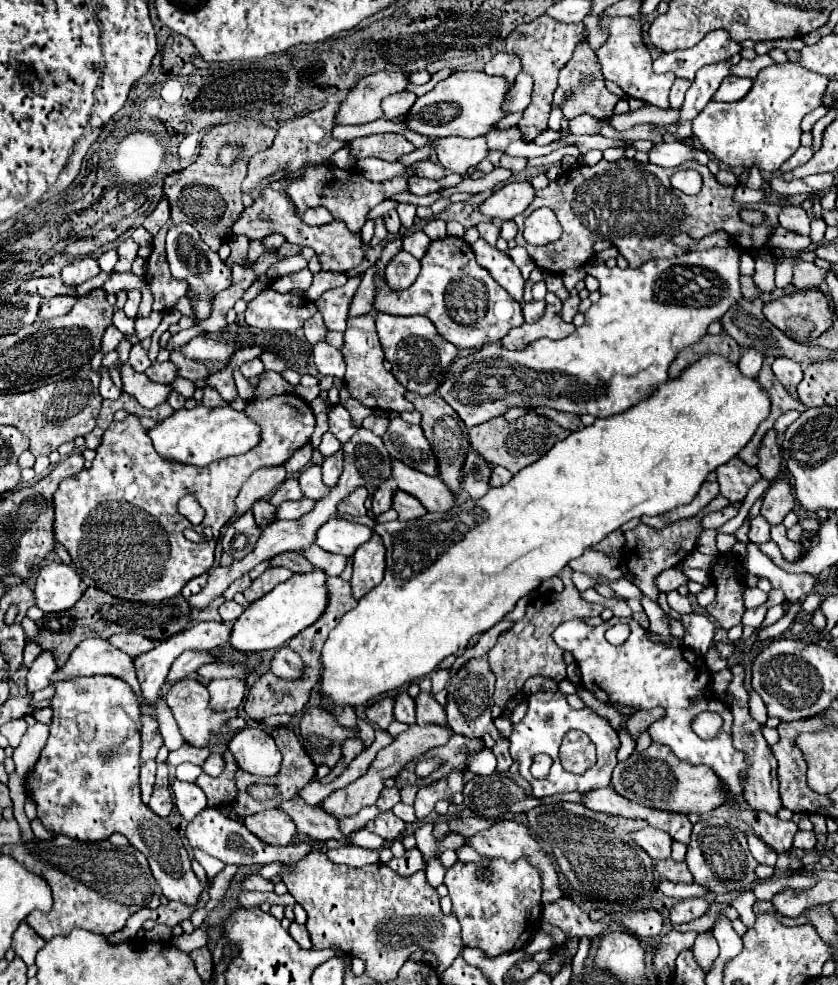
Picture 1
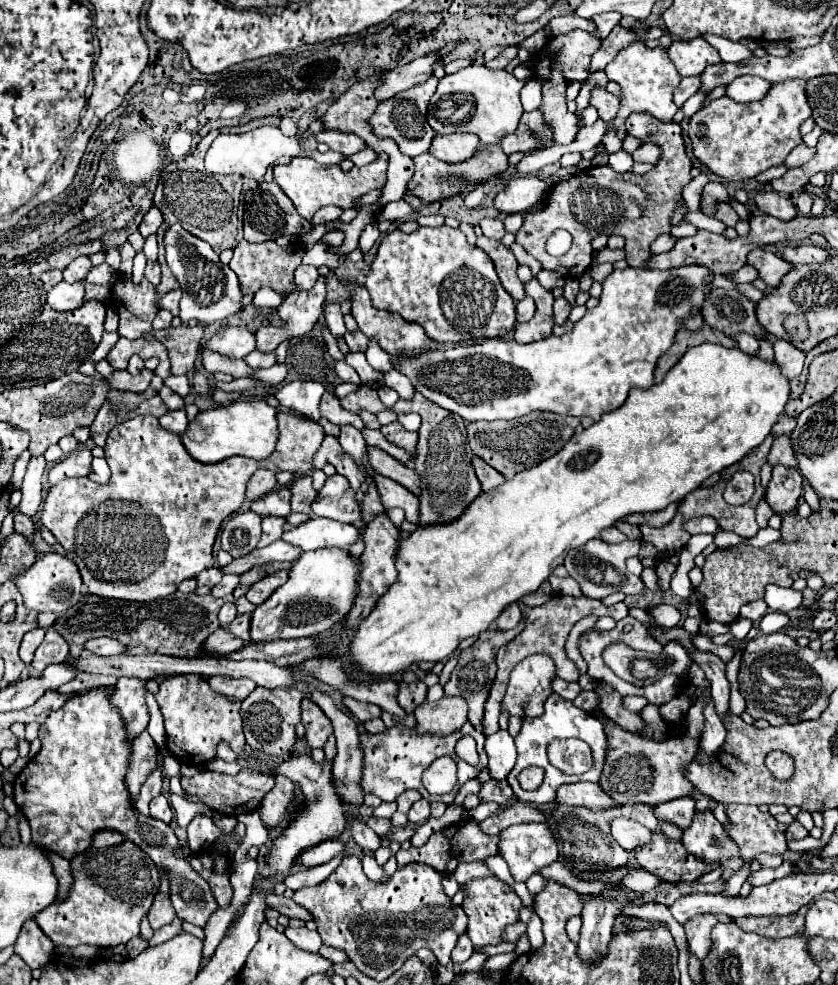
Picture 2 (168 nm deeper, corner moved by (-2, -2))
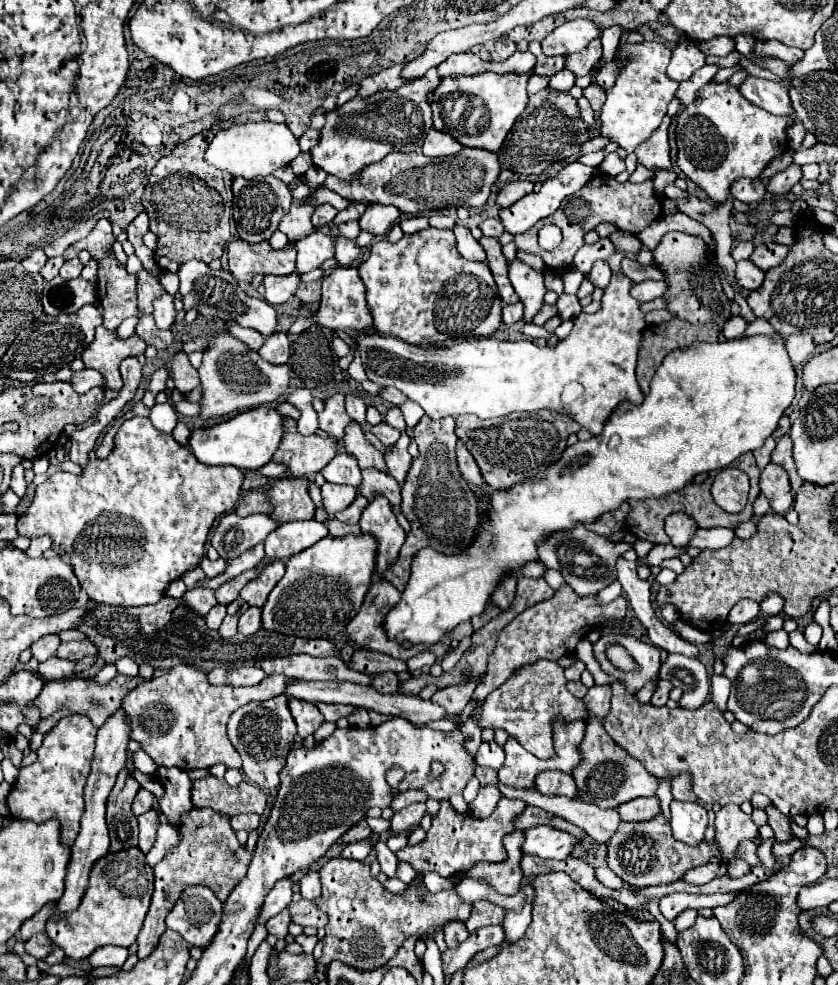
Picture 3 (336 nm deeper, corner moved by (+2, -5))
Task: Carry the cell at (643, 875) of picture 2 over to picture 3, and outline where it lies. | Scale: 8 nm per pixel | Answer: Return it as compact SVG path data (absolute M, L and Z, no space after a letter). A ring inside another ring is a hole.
M608 866L596 868L594 874L596 874L596 880L600 880L604 886L610 886L610 888L622 888L624 886L624 882Z

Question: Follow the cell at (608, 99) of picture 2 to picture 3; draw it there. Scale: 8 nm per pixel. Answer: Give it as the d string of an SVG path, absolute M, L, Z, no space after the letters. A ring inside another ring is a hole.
M592 84L592 86L584 88L584 96L588 98L588 102L592 104L594 112L598 114L598 112L602 110L602 104L604 104L604 100L606 100L606 92L604 92L604 90L602 90L598 84Z

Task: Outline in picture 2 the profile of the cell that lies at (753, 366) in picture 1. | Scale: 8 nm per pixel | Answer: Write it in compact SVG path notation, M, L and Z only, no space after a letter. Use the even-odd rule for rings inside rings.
M744 333L744 335L738 335L738 349L740 351L744 351L746 355L756 355L758 353L758 349L760 349L760 343L758 343L758 339L756 337L752 337L752 335L748 335L748 333Z

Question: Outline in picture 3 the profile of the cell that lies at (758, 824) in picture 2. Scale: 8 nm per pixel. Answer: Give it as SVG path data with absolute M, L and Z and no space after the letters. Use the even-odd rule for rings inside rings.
M726 804L716 812L716 840L724 860L736 858L736 848L742 840L758 836L758 828L738 804Z

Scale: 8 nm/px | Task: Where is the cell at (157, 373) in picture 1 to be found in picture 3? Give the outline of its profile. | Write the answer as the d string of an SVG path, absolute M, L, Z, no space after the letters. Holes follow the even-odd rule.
M80 370L72 374L70 384L78 394L84 394L90 388L102 388L102 376L98 376L98 372L94 370Z

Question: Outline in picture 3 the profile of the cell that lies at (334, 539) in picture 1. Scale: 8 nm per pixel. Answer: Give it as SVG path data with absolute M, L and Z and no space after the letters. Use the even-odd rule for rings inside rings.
M304 520L304 522L290 522L278 526L274 532L268 534L264 540L264 550L270 560L280 558L288 560L290 556L310 548L318 540L328 536L328 528L322 522L316 520Z

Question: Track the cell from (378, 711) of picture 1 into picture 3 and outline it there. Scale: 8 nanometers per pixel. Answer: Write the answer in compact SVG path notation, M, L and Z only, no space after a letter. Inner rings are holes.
M318 702L316 706L322 712L324 720L332 720L332 722L336 722L340 716L350 716L352 710L354 710L348 704L324 704L324 702Z

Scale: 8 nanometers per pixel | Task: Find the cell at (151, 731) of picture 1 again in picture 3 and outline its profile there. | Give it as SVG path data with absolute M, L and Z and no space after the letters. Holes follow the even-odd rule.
M122 768L106 804L110 852L120 852L138 844L138 820L132 816L132 810L130 810L138 790L140 790L140 784L130 776L126 768Z

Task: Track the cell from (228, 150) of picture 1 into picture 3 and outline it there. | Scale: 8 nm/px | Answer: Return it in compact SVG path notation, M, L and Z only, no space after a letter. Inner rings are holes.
M246 122L246 124L232 124L226 130L216 132L214 140L206 150L206 162L230 172L232 176L268 176L282 166L288 166L298 156L298 140L290 132L286 124L278 122Z

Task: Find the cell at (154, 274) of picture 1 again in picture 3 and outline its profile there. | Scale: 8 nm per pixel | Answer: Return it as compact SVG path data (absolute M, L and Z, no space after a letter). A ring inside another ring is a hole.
M266 110L266 112L246 112L242 116L236 116L232 120L224 120L214 124L210 130L204 130L192 138L188 138L186 142L180 142L170 154L162 156L158 160L158 164L152 168L150 176L148 176L148 184L144 188L142 194L142 206L150 218L150 230L158 234L158 246L154 250L154 258L156 264L162 270L172 270L170 266L174 264L176 268L188 260L202 260L202 262L212 262L216 258L222 256L224 246L230 240L230 218L232 218L232 196L228 194L228 190L224 188L222 182L222 172L210 164L204 162L204 152L210 144L210 140L214 138L214 134L224 126L224 124L232 124L232 122L260 122L260 120L274 120L274 122L284 122L284 114L280 110Z

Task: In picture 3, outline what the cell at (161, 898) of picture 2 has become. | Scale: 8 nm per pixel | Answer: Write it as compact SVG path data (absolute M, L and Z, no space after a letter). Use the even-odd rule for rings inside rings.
M192 808L190 812L182 814L176 830L180 834L178 844L172 846L164 854L164 858L154 866L152 904L136 940L138 960L144 960L146 956L150 956L152 950L158 946L158 940L166 930L164 918L174 908L176 900L182 896L186 886L208 886L224 902L230 896L234 884L242 880L250 864L252 854L246 850L244 844L238 842L236 832L230 826L230 816L226 814L212 812L210 808Z

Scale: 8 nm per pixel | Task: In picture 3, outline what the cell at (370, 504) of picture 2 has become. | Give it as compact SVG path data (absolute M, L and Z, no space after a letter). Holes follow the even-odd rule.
M358 494L356 500L354 500L346 510L342 510L342 512L336 514L336 518L342 520L342 522L346 522L346 524L356 524L356 522L360 520L360 514L362 514L362 510L366 508L366 504L368 504L368 500Z

